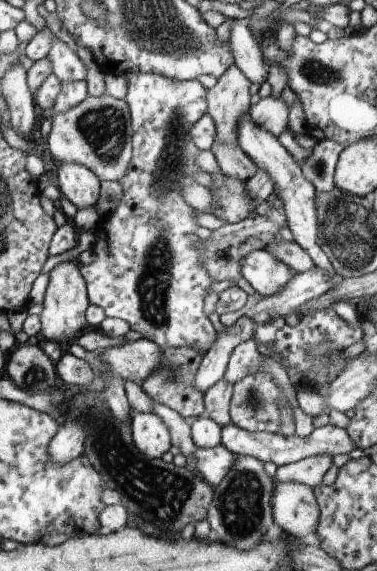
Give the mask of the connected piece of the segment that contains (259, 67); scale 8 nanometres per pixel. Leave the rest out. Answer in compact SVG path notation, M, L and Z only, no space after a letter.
M244 20L235 21L230 38L231 49L235 56L235 65L251 84L262 84L267 81L269 72L266 71L264 58L252 30Z

